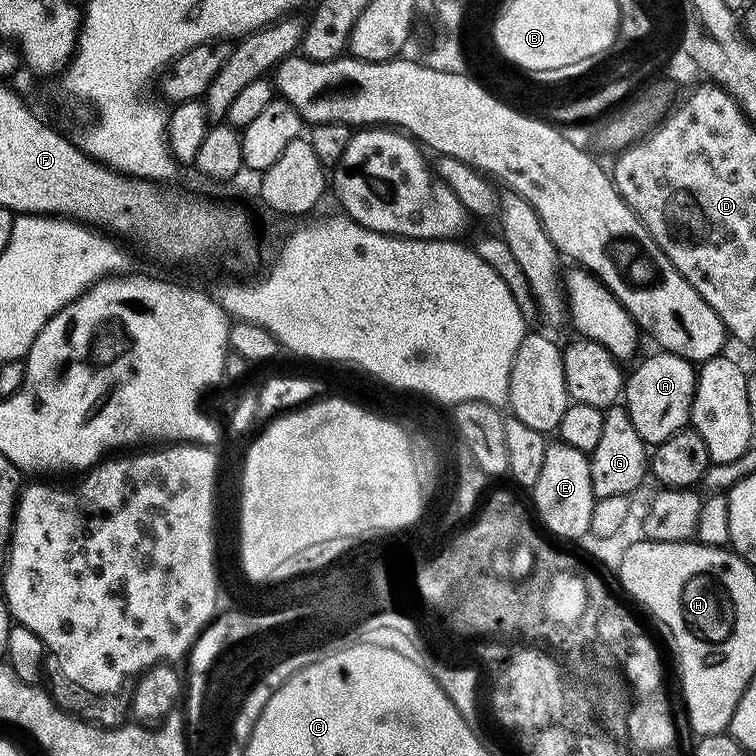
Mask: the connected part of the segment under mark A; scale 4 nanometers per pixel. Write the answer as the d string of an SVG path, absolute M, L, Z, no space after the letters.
M656 350L653 353L653 356L646 357L633 372L627 373L622 397L623 407L627 408L630 414L630 422L634 422L634 430L638 430L644 443L649 446L661 444L663 440L670 438L675 432L683 430L691 421L697 373L692 361L678 358L678 354L670 354L663 350Z

